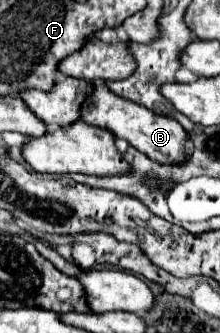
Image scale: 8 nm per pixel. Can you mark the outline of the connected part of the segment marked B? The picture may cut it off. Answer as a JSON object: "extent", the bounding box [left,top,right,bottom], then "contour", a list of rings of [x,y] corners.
{"extent":[82,87,190,165],"contour":[[[106,87],[94,89],[94,101],[90,101],[90,105],[82,105],[82,119],[90,125],[110,129],[112,133],[116,133],[116,137],[126,139],[130,145],[134,145],[138,151],[146,153],[150,159],[154,159],[158,163],[182,165],[184,161],[188,161],[186,143],[190,137],[176,119],[156,115],[150,109],[146,109],[134,101],[128,101],[128,99],[114,95]]]}

